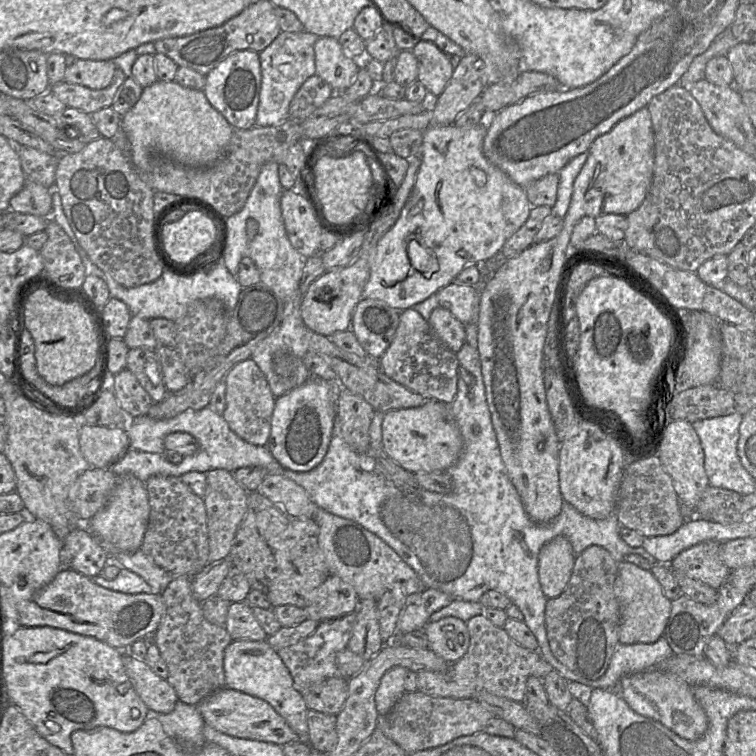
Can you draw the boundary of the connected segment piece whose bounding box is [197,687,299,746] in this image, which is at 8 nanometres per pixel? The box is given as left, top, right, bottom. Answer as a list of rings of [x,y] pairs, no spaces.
[[[223,687],[206,697],[197,705],[197,709],[205,724],[233,737],[271,742],[281,746],[299,740],[297,734],[269,703],[228,687]]]

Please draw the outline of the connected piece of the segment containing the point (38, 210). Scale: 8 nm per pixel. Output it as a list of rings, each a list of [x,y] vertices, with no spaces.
[[[25,177],[24,187],[10,200],[9,210],[49,218],[52,211],[52,189]]]

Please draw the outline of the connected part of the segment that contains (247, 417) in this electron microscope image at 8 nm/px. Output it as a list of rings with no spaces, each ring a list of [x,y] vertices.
[[[251,359],[236,364],[225,376],[226,407],[222,417],[230,429],[246,442],[266,446],[271,432],[271,419],[276,398],[267,379],[258,365]]]

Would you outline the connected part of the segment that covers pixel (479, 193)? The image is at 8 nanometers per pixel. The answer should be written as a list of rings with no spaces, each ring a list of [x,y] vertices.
[[[479,124],[473,127],[462,128],[455,125],[430,125],[423,131],[421,146],[421,165],[407,202],[395,224],[384,234],[376,247],[376,256],[371,266],[369,280],[363,290],[363,298],[375,299],[386,303],[397,310],[406,310],[426,300],[440,289],[455,280],[457,275],[468,265],[483,265],[500,257],[501,250],[506,241],[527,221],[532,205],[530,204],[526,189],[514,183],[509,176],[493,165],[483,153],[483,140],[486,135],[487,125]]]

